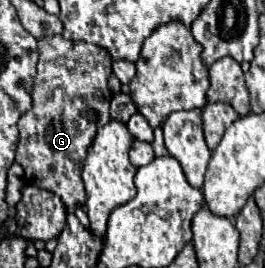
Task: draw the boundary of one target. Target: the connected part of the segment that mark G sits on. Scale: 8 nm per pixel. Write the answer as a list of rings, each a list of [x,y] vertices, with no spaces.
[[[62,35],[38,39],[38,75],[32,87],[32,109],[18,121],[20,141],[16,163],[24,169],[28,185],[42,187],[58,195],[68,211],[86,203],[82,183],[82,161],[94,135],[110,121],[108,77],[112,73],[112,57],[106,49],[86,43],[68,41]]]

